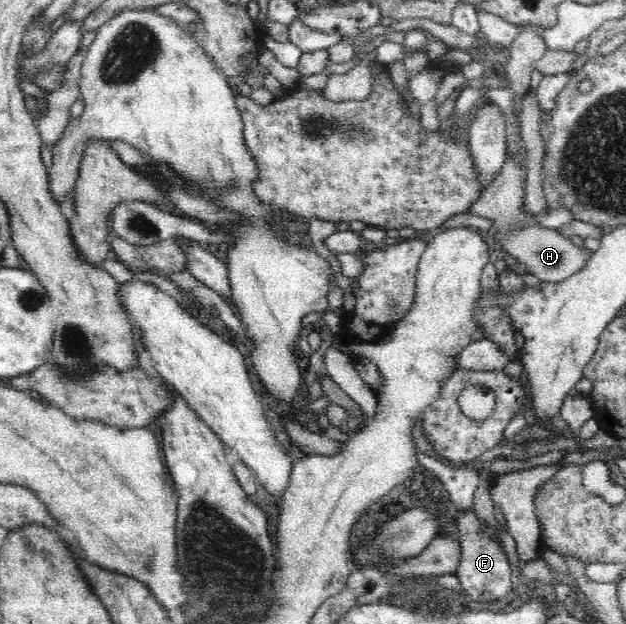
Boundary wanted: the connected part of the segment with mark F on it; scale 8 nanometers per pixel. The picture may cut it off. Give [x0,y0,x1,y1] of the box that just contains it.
[455,507,512,602]

